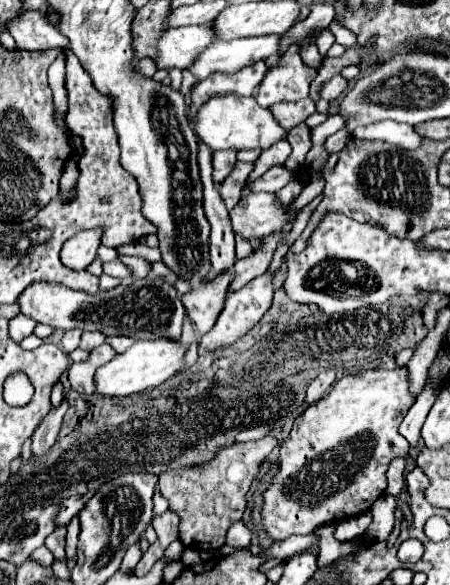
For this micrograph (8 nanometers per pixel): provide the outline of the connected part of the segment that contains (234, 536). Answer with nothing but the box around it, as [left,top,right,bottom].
[227,523,252,547]

